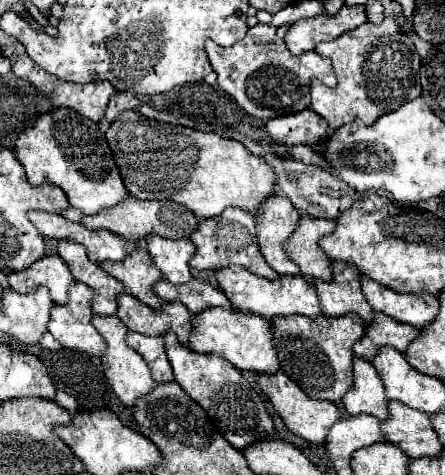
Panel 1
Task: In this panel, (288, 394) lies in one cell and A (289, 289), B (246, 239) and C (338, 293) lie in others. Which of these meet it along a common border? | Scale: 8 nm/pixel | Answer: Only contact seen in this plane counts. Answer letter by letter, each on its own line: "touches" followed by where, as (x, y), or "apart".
A: apart
B: apart
C: apart

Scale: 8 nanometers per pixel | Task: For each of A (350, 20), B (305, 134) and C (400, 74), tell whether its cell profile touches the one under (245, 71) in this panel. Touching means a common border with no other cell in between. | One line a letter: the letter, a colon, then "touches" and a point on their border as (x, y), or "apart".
A: touches (292, 52)
B: touches (286, 114)
C: touches (320, 79)

